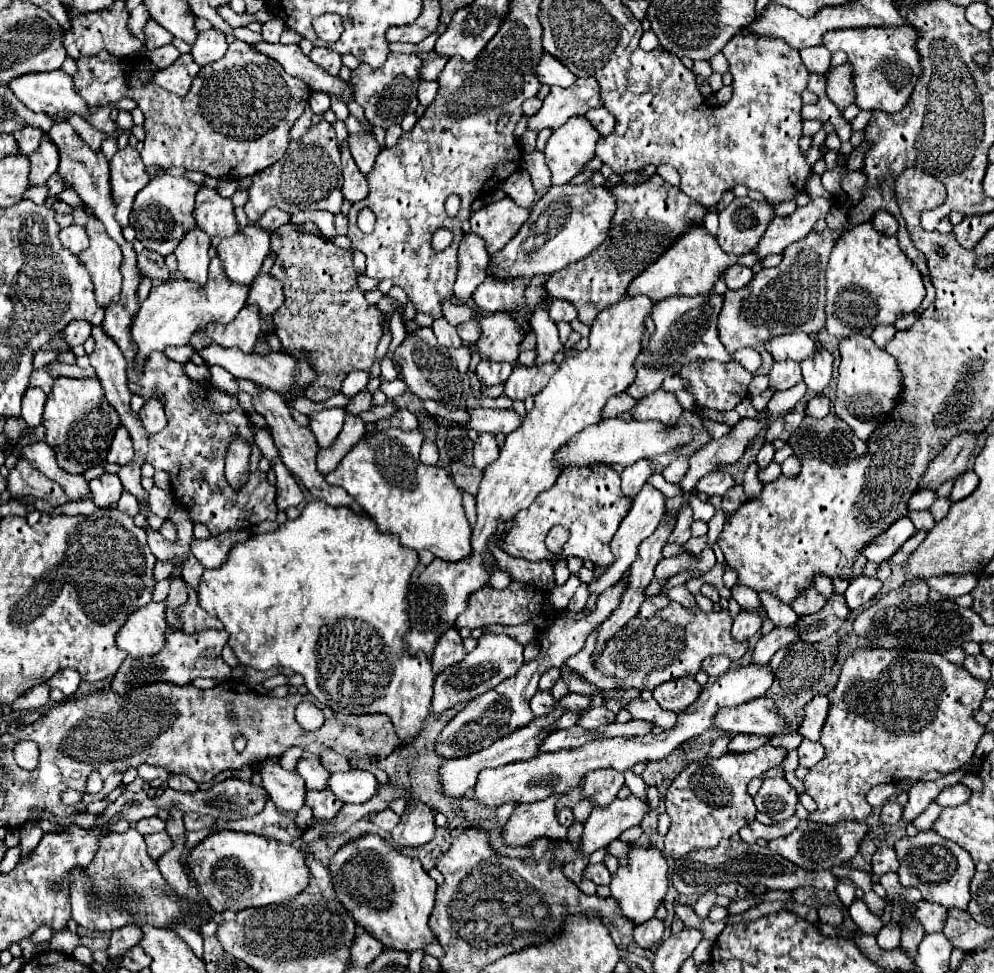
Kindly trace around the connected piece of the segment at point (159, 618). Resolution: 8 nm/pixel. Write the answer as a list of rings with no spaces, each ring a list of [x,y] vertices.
[[[149,602],[147,606],[129,614],[127,622],[117,632],[115,644],[133,658],[155,656],[163,648],[165,638],[165,608],[163,602]]]

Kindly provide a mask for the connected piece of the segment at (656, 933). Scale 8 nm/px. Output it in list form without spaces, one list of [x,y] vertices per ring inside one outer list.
[[[651,918],[635,928],[635,942],[641,948],[651,948],[663,940],[663,930],[665,930],[663,922],[657,918]]]

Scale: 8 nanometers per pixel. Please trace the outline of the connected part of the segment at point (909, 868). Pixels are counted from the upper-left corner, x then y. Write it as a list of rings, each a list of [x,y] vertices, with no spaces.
[[[931,830],[919,832],[913,838],[901,838],[895,842],[895,852],[901,862],[899,882],[903,886],[913,886],[923,894],[923,900],[941,904],[945,908],[965,910],[969,904],[969,882],[975,874],[975,864],[963,848],[951,840],[935,836]]]

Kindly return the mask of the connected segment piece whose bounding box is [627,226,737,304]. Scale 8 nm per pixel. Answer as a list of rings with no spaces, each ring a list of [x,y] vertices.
[[[691,226],[653,266],[649,266],[641,276],[637,276],[629,288],[627,296],[647,296],[653,304],[669,298],[669,296],[697,296],[697,294],[711,294],[719,276],[737,264],[735,256],[723,252],[715,238],[703,226]]]

